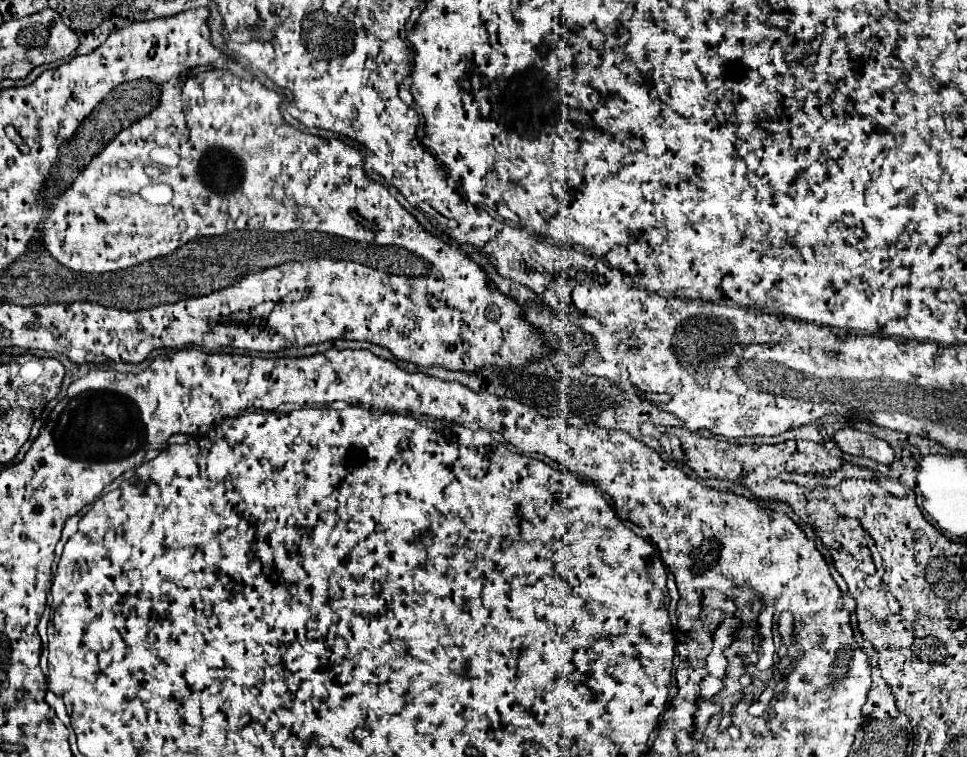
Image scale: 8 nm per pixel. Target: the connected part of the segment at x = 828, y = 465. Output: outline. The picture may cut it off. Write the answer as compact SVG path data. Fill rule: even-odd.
M667 428L659 440L665 446L665 442L671 444L669 436L677 436L679 444L683 448L683 462L695 470L701 478L727 478L733 482L743 482L753 494L761 496L761 498L779 498L783 502L787 502L793 512L805 522L809 524L817 536L831 536L831 526L835 524L835 512L831 512L831 504L827 504L827 488L829 484L821 482L805 482L799 480L797 474L789 474L795 476L795 480L791 480L787 476L787 472L801 472L801 474L813 474L813 476L829 476L841 468L847 466L847 462L843 462L839 456L827 452L821 444L815 442L805 442L805 440L787 440L781 444L733 444L727 442L725 438L705 438L697 432L691 432L687 428Z

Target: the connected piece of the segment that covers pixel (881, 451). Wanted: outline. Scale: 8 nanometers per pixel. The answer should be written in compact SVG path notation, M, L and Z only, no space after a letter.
M851 426L839 430L835 434L835 442L847 454L867 456L867 458L871 458L871 460L875 460L879 464L885 464L885 466L889 466L893 462L893 458L895 458L893 448L885 440L881 440L881 438L877 438L873 434L859 432L859 430L851 428Z

